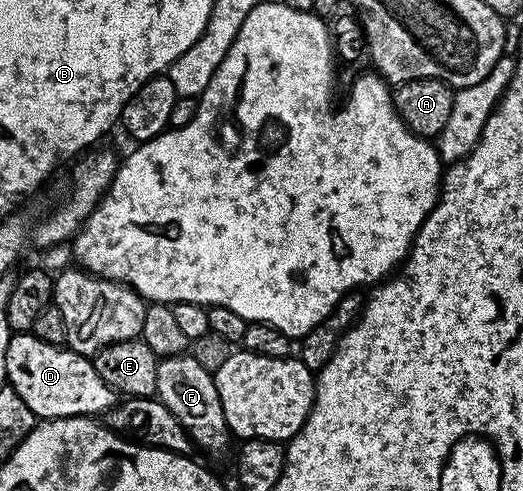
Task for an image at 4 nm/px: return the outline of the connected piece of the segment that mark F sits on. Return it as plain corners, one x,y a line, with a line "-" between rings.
191,353
168,355
160,358
157,365
157,389
159,402
181,421
188,437
196,448
203,451
223,451
233,439
225,421
225,409
221,409
221,397
217,397
214,374
207,372

